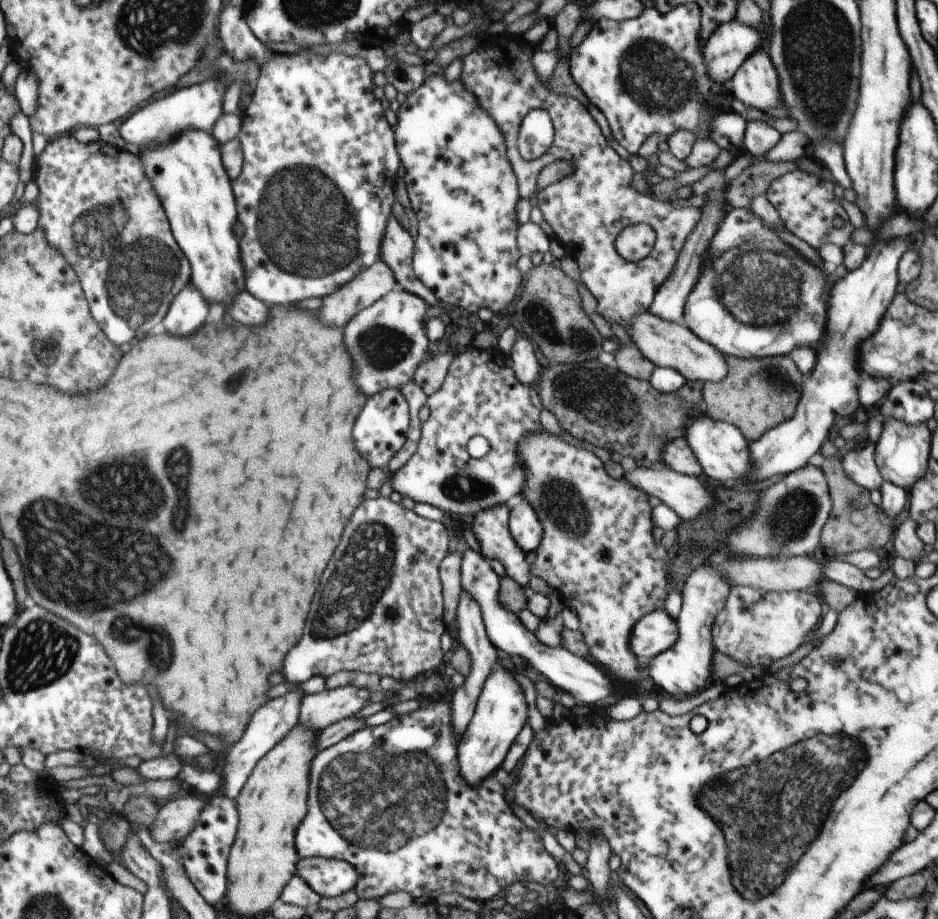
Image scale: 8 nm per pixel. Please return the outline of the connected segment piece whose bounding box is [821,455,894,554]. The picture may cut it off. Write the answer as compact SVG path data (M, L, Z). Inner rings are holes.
M838 455L825 459L821 469L827 478L832 499L832 510L822 531L822 548L828 547L836 553L846 554L861 550L876 551L886 546L888 540L892 538L893 520L882 508L872 503L869 490L846 476Z

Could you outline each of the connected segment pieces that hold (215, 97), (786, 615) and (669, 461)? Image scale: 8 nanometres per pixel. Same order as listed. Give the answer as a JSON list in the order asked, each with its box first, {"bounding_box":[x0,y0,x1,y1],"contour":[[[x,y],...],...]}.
[{"bounding_box":[118,79,226,147],"contour":[[[220,79],[203,81],[202,84],[194,84],[188,88],[182,88],[178,92],[172,92],[170,96],[150,102],[144,108],[138,109],[118,128],[120,136],[125,142],[136,144],[139,147],[153,147],[164,144],[173,139],[178,133],[190,129],[210,132],[214,122],[222,114],[222,98],[226,94],[226,84]]]},{"bounding_box":[711,585,822,670],"contour":[[[732,585],[727,589],[726,602],[715,616],[711,628],[715,650],[748,666],[768,670],[798,648],[815,630],[822,616],[822,598],[815,591],[771,592]]]},{"bounding_box":[663,437,703,477],"contour":[[[684,437],[665,444],[663,461],[668,469],[683,475],[698,477],[703,473],[702,465],[697,461],[695,452],[689,447]]]}]

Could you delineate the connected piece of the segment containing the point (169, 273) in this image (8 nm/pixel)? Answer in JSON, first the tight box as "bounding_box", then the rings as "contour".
{"bounding_box":[32,133,192,347],"contour":[[[66,133],[58,137],[58,140],[51,140],[46,148],[39,154],[37,163],[34,163],[32,180],[39,187],[38,198],[38,227],[45,232],[46,240],[49,241],[74,268],[78,268],[77,276],[82,276],[82,288],[86,288],[86,300],[90,300],[90,312],[94,312],[94,318],[98,324],[102,324],[102,332],[106,332],[106,338],[110,339],[117,347],[122,344],[134,344],[134,340],[139,340],[143,336],[150,336],[153,333],[159,335],[166,332],[165,316],[169,314],[173,300],[181,290],[192,280],[192,268],[186,255],[173,237],[171,226],[158,198],[157,191],[152,182],[145,175],[144,162],[138,154],[130,153],[126,150],[109,145],[106,142],[97,141],[91,143],[81,143],[74,135]]]}

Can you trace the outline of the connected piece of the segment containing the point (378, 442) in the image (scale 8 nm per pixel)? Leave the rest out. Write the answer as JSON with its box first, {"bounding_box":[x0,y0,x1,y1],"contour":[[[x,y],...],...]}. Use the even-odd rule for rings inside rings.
{"bounding_box":[354,388,409,469],"contour":[[[387,388],[367,398],[364,410],[360,412],[354,424],[354,440],[356,448],[362,450],[371,468],[386,469],[389,460],[407,439],[409,429],[409,406],[399,389]]]}

